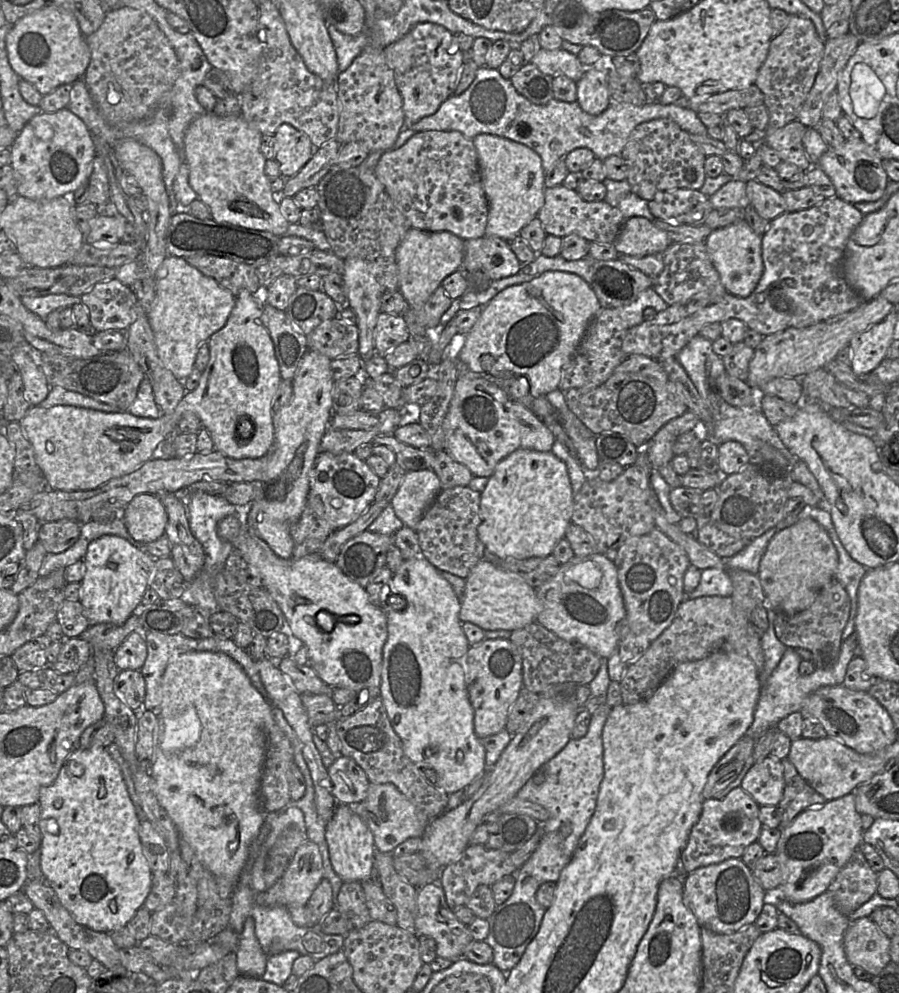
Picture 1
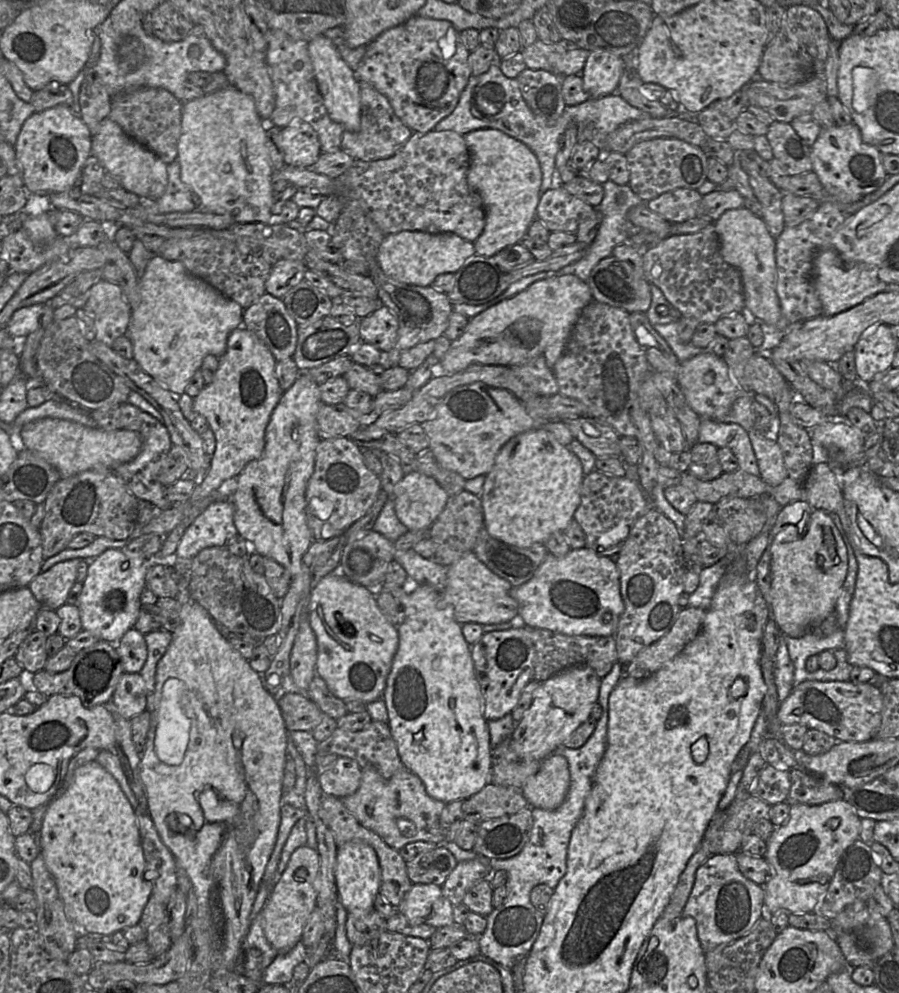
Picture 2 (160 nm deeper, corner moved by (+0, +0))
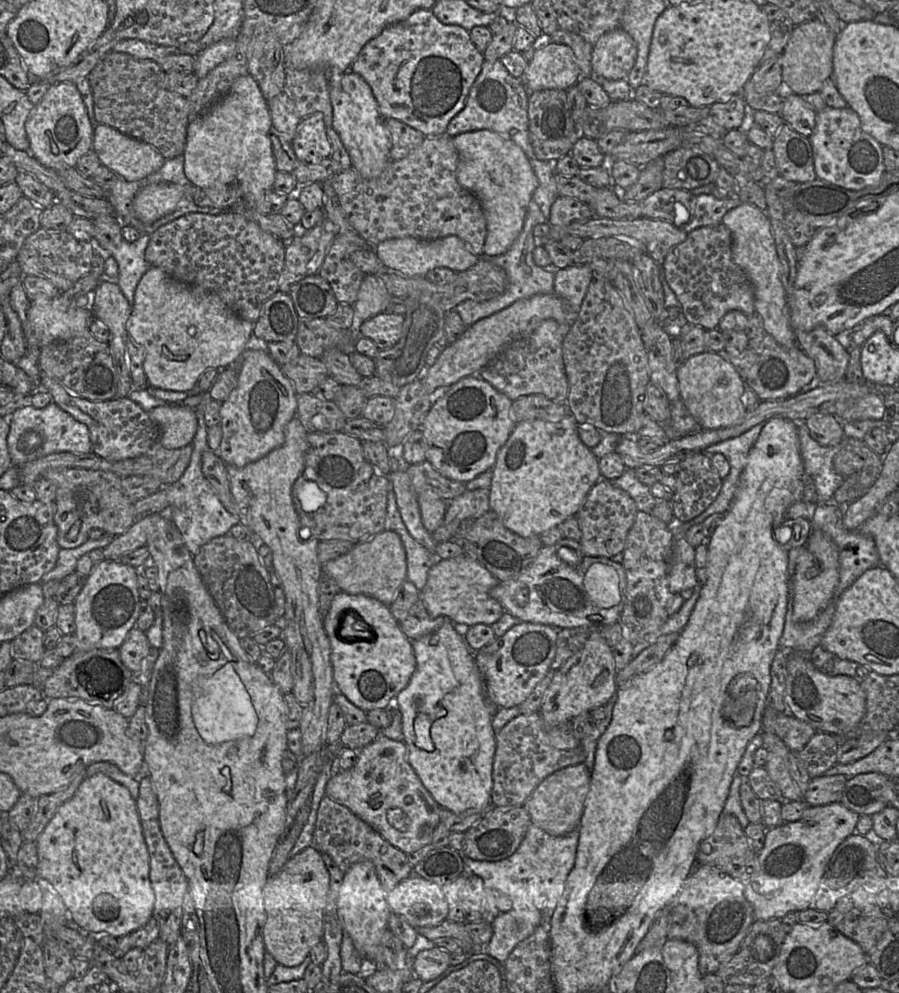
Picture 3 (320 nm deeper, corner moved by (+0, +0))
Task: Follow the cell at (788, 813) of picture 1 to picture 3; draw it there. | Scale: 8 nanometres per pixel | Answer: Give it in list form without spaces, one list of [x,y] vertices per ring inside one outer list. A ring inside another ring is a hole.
[[[842,774],[833,776],[822,775],[813,778],[809,782],[803,800],[809,806],[822,806],[841,802],[846,783],[849,779],[849,777]]]

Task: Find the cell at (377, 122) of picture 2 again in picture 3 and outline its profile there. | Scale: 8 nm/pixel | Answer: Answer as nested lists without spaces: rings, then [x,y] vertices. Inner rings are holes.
[[[384,118],[383,122],[390,134],[391,161],[400,160],[406,157],[410,152],[418,147],[425,138],[425,135],[423,135],[420,131],[399,120]]]

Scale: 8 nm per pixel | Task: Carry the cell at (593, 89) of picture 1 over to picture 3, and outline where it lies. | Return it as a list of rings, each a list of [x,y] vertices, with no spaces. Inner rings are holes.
[[[622,28],[602,35],[593,45],[592,73],[608,80],[626,79],[635,64],[637,44]]]

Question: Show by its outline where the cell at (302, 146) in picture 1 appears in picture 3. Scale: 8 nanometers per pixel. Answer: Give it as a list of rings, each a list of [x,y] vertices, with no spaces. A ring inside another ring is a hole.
[[[315,112],[300,119],[291,146],[300,162],[319,163],[330,158],[332,148],[322,113]]]

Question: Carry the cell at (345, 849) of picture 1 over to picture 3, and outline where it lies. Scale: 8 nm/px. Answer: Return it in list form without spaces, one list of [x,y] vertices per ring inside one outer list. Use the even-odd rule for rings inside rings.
[[[356,862],[344,873],[338,896],[338,919],[343,932],[351,937],[355,949],[364,959],[374,959],[381,937],[388,929],[391,910],[386,894],[372,862]]]

